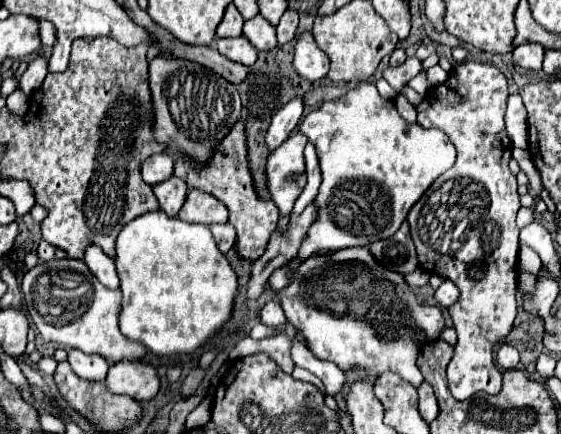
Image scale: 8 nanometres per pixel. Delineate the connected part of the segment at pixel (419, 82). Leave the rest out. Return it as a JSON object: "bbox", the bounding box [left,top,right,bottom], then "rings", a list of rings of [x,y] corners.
{"bbox":[408,71,430,95],"rings":[[[422,71],[422,73],[418,73],[414,79],[410,79],[408,81],[408,85],[416,91],[416,93],[420,93],[420,95],[428,95],[428,89],[430,89],[430,83],[428,83],[428,79],[426,79],[426,73]]]}

